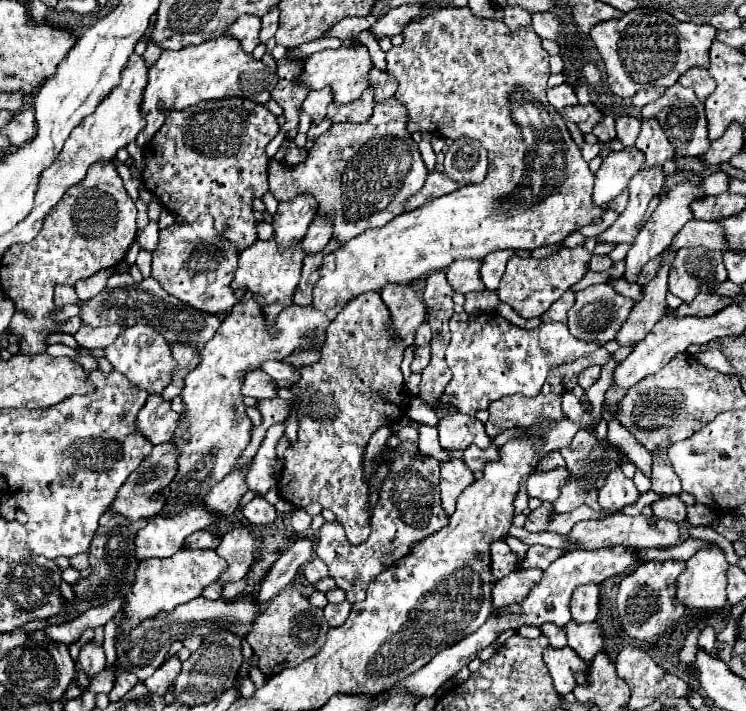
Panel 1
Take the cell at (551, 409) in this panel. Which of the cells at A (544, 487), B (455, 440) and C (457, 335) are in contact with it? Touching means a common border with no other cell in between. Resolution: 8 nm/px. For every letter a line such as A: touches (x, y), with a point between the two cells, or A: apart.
A: apart
B: touches (486, 433)
C: touches (514, 394)

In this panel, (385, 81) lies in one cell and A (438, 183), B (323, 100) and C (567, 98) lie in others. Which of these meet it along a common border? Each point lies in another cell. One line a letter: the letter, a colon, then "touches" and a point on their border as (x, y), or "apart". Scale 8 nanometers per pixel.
A: apart
B: apart
C: apart

